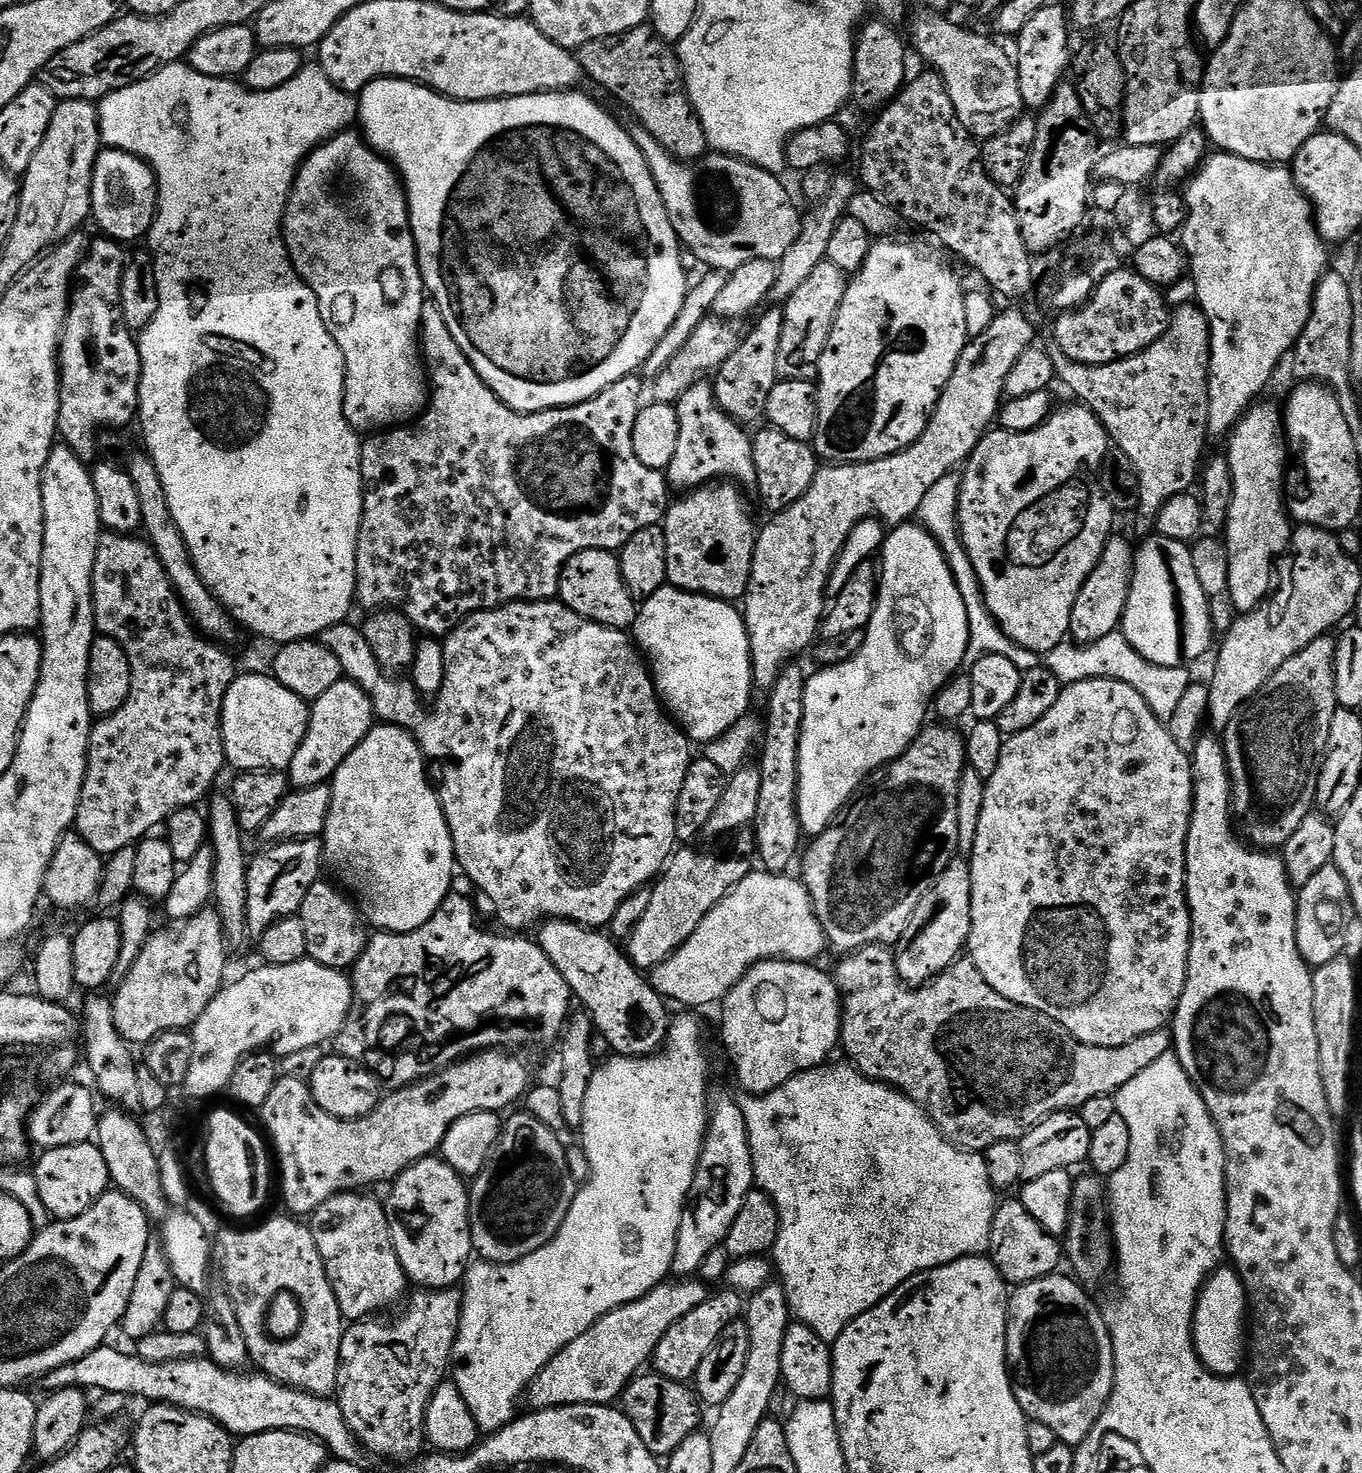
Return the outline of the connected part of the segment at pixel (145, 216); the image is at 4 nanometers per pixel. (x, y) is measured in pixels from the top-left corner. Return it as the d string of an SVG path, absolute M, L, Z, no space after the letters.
M104 148L92 171L91 219L101 228L103 235L125 246L135 240L143 241L156 217L156 175L145 160L117 148Z

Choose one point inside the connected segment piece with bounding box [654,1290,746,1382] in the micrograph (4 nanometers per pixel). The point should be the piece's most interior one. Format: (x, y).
(678, 1356)

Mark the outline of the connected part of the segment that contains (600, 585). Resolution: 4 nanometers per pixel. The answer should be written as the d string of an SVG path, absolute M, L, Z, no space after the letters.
M606 548L582 550L564 563L564 569L560 571L558 599L567 608L574 610L574 614L607 628L631 629L638 611L638 601L630 594L622 578L619 555Z

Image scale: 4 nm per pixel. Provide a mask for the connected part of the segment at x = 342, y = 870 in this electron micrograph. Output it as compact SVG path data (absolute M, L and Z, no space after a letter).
M380 722L371 728L366 734L366 738L362 738L362 742L358 742L358 746L354 746L354 750L350 750L350 754L344 759L342 766L338 766L338 770L333 774L330 781L332 797L328 807L326 826L322 833L324 862L327 871L332 871L337 876L335 879L338 881L339 887L350 893L351 899L358 905L365 921L373 929L381 932L413 932L426 922L430 922L432 915L439 910L442 902L448 897L448 892L452 888L454 873L458 868L450 826L446 822L446 814L440 805L440 793L434 787L433 781L432 784L428 781L428 772L424 769L424 764L426 765L426 757L420 751L420 744L413 738L411 732L393 724Z

